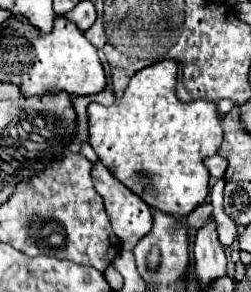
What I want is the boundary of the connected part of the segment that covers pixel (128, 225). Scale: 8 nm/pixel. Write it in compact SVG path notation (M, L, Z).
M101 161L93 163L93 181L95 191L103 197L107 215L111 219L113 231L121 239L123 249L131 251L137 241L149 233L153 225L151 209L145 201L141 201L133 191L129 191L125 185L121 185L109 169Z

